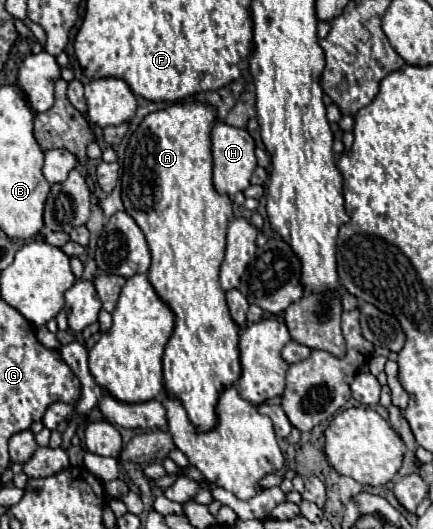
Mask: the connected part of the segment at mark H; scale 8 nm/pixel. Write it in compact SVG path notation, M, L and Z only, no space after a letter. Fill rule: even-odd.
M217 123L213 127L213 185L219 193L227 193L233 197L237 191L245 191L249 187L249 179L257 167L255 159L255 141L247 129L239 129L227 123Z

